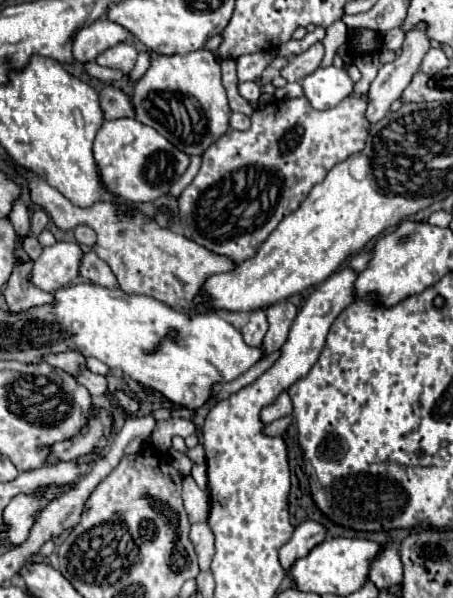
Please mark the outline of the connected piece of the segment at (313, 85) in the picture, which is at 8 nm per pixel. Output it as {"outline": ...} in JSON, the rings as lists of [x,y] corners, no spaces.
{"outline":[[[319,67],[303,79],[303,91],[313,109],[331,109],[353,91],[351,77],[337,67]]]}

